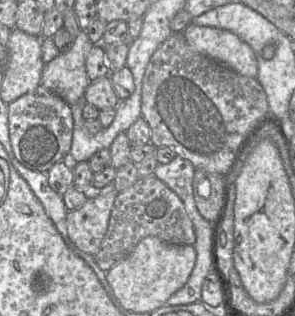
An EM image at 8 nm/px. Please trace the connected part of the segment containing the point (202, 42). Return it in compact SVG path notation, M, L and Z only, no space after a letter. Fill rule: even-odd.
M190 23L182 34L197 52L240 75L257 78L258 64L254 51L233 32Z

